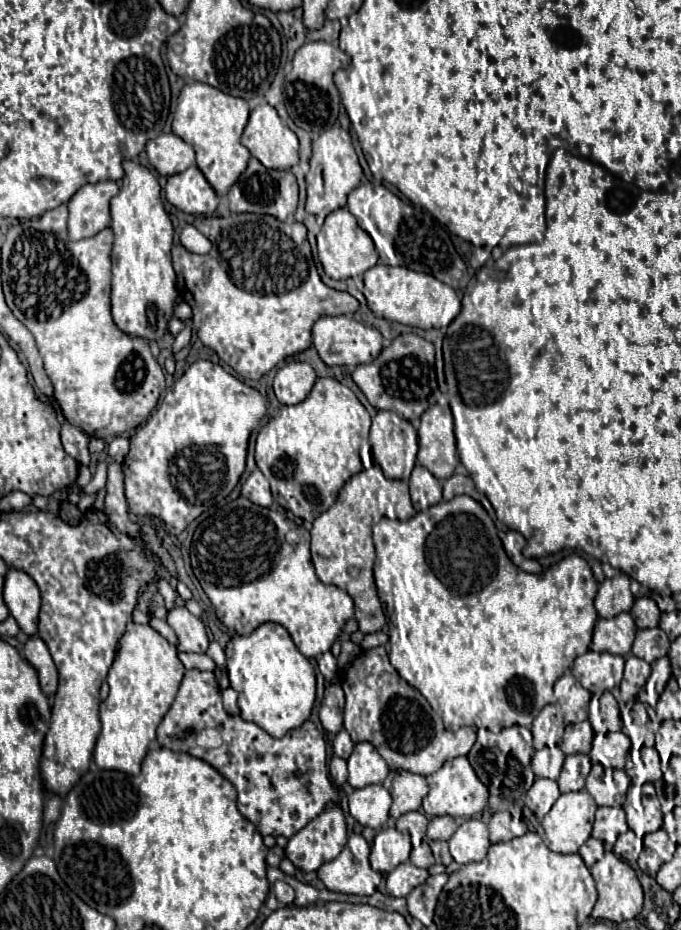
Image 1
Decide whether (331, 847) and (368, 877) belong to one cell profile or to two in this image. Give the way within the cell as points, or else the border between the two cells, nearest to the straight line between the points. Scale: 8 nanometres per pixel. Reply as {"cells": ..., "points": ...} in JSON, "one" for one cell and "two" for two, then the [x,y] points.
{"cells":"two","points":[[314,874],[321,865],[334,861],[341,854],[341,851],[343,851],[347,844],[348,832],[350,830]]}

